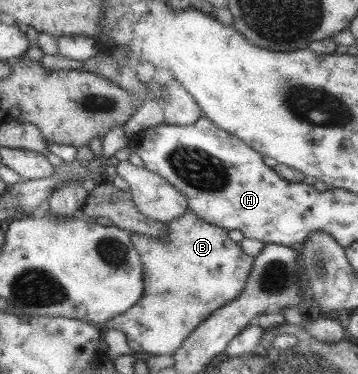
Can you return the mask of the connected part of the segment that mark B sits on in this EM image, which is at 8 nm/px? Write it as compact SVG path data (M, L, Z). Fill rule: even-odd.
M189 209L165 224L167 224L165 239L130 232L130 240L143 266L143 296L135 306L119 315L113 315L111 319L106 319L102 326L102 329L121 331L126 337L128 347L137 357L149 354L166 356L173 354L191 331L209 317L212 311L238 299L253 263L253 256L243 253L239 242L232 241L227 236L226 229L204 222Z

